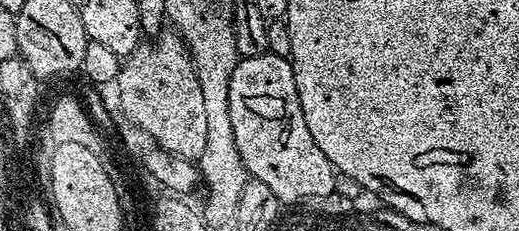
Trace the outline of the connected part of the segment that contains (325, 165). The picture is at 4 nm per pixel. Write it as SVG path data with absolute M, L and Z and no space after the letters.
M266 51L261 56L254 58L237 59L234 74L230 74L230 98L228 101L230 102L230 126L234 126L234 146L238 146L238 154L244 163L244 170L251 179L270 186L270 190L274 190L274 194L285 205L300 201L321 201L324 197L334 193L335 171L332 163L326 158L326 154L322 154L322 150L318 150L318 142L314 142L314 134L310 134L310 126L306 126L306 114L302 114L302 102L298 102L298 86L294 82L294 70L289 57L276 56L273 52Z

